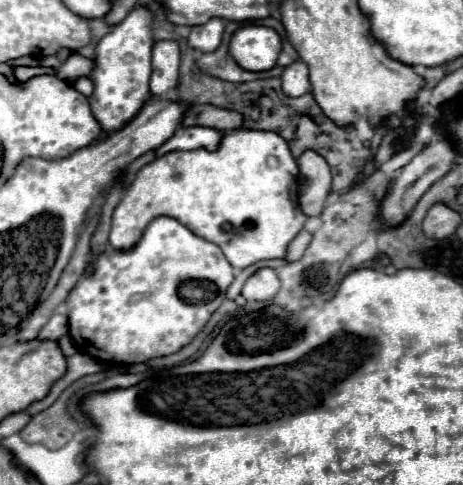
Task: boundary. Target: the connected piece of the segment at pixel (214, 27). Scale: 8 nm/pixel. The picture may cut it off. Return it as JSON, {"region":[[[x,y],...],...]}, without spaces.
{"region":[[[210,19],[204,25],[192,27],[188,45],[198,51],[204,51],[204,53],[216,51],[222,41],[222,33],[224,33],[224,19]]]}

